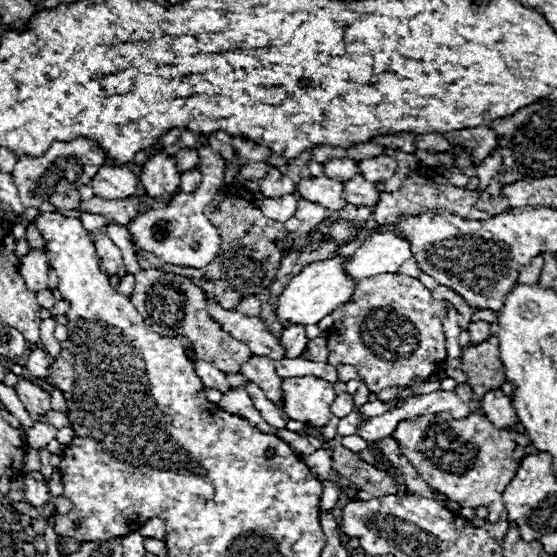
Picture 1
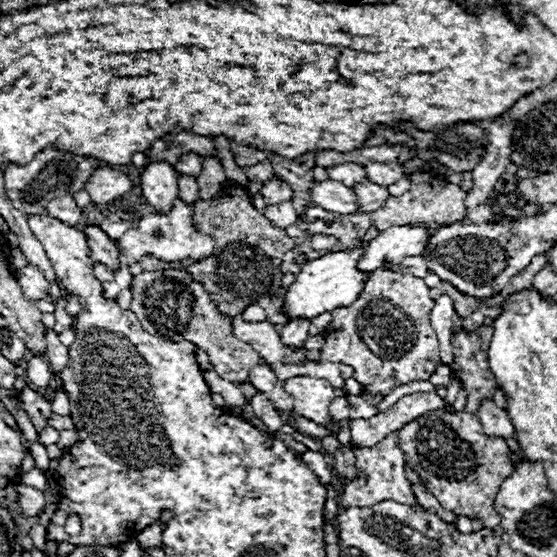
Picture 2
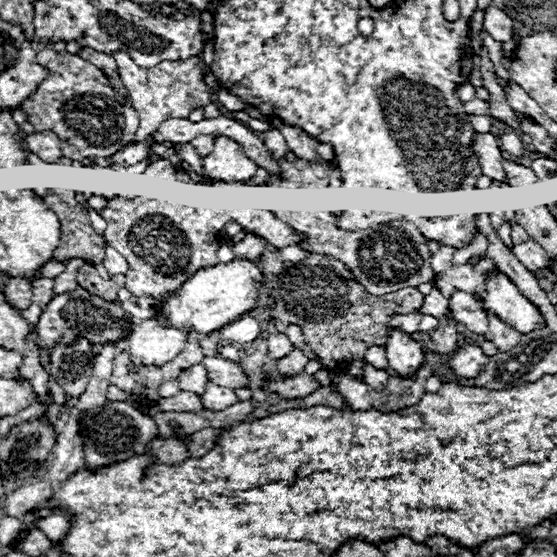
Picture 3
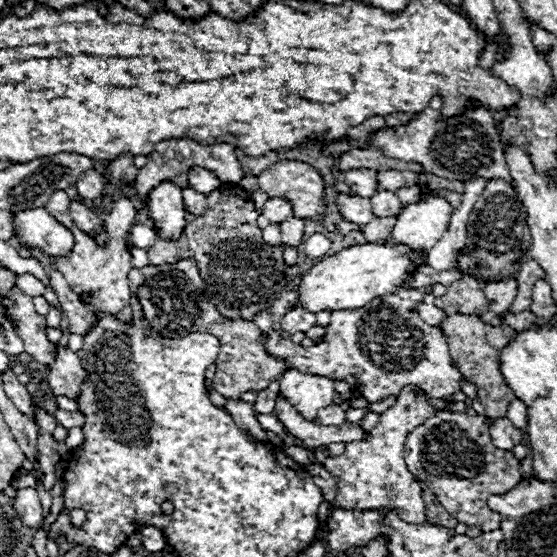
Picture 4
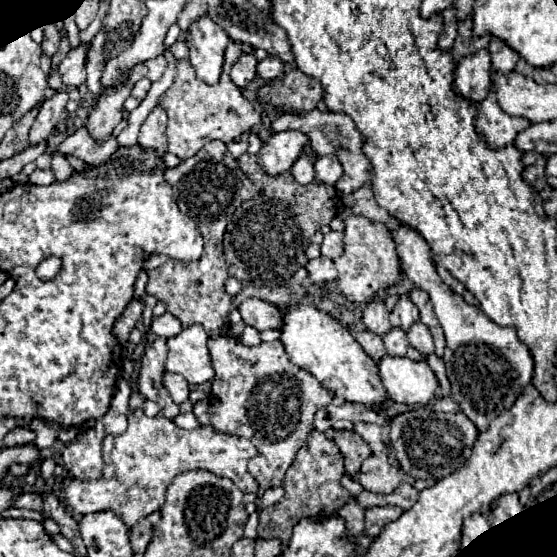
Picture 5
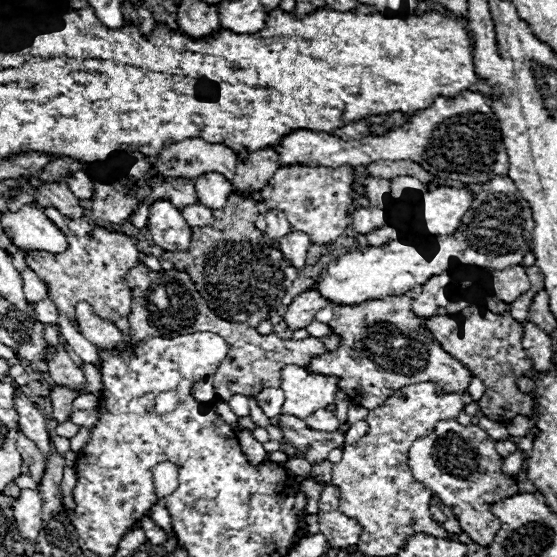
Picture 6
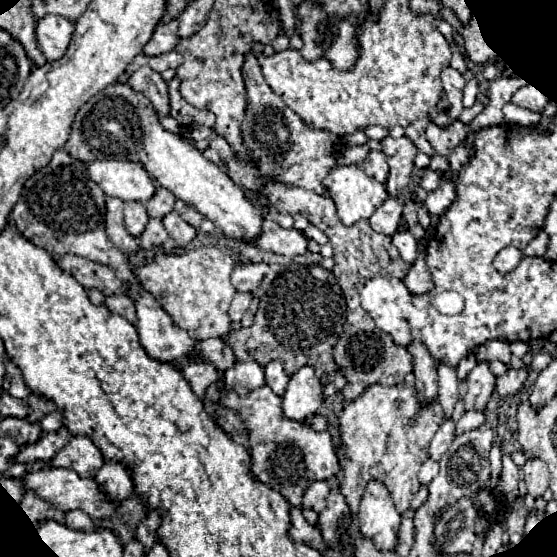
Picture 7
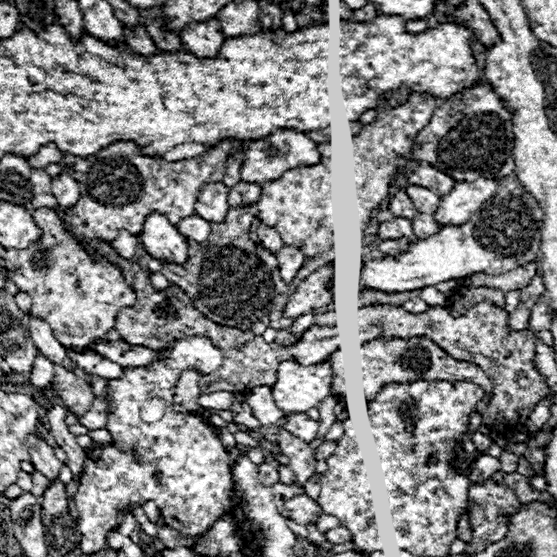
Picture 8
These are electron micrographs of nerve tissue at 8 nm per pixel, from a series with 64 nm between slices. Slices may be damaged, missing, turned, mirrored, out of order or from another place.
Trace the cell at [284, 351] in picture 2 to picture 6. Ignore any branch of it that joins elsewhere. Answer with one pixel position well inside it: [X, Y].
[383, 346]

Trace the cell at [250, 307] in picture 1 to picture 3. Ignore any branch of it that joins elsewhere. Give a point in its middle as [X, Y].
[292, 254]

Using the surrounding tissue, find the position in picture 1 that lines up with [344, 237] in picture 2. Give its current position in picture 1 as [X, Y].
[343, 238]

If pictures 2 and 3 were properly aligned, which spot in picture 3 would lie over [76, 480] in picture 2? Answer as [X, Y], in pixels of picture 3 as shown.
[455, 53]

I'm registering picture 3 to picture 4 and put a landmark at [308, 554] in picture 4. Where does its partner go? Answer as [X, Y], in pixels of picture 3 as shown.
[220, 5]

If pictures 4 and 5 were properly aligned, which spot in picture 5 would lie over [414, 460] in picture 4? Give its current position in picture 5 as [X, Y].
[182, 482]

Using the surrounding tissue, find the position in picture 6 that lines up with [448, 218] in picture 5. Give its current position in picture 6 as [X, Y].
[304, 98]

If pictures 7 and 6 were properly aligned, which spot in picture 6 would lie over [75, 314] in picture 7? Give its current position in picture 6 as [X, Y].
[364, 91]

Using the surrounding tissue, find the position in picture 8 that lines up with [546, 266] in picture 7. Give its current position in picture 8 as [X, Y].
[132, 507]

